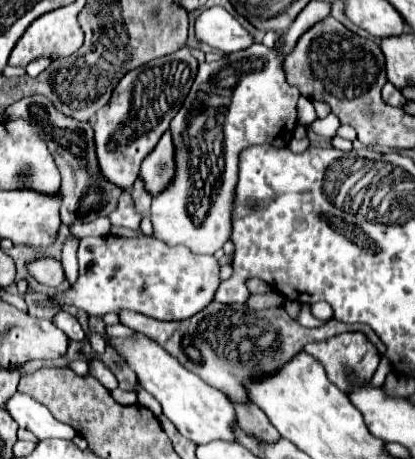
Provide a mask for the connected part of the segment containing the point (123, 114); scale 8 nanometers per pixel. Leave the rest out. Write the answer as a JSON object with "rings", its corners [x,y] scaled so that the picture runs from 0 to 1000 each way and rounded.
{"rings":[[[436,105],[407,122],[354,135],[335,153],[306,157],[287,187],[277,187],[263,227],[234,244],[234,266],[224,275],[234,357],[258,397],[287,410],[320,405],[340,353],[364,336],[407,279],[412,257],[441,231],[465,187],[475,139],[475,126],[465,126],[451,105]]]}

